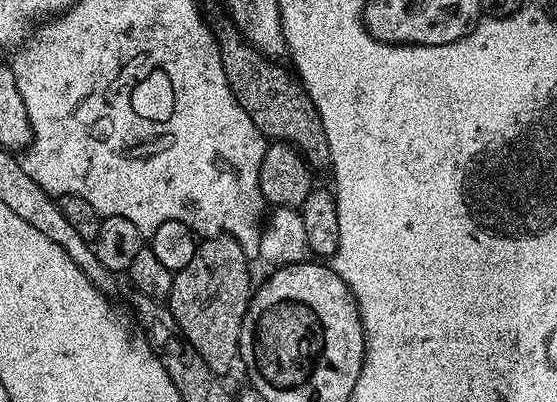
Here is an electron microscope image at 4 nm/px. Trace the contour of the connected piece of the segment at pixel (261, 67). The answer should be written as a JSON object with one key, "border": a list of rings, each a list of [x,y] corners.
{"border":[[[235,28],[219,30],[220,58],[226,71],[226,79],[230,83],[230,91],[234,99],[250,115],[254,127],[272,141],[287,141],[295,145],[304,155],[305,161],[313,170],[319,171],[324,164],[333,160],[330,138],[326,135],[322,119],[308,98],[308,92],[293,74],[279,69],[275,60],[264,57],[257,49],[252,48]]]}

